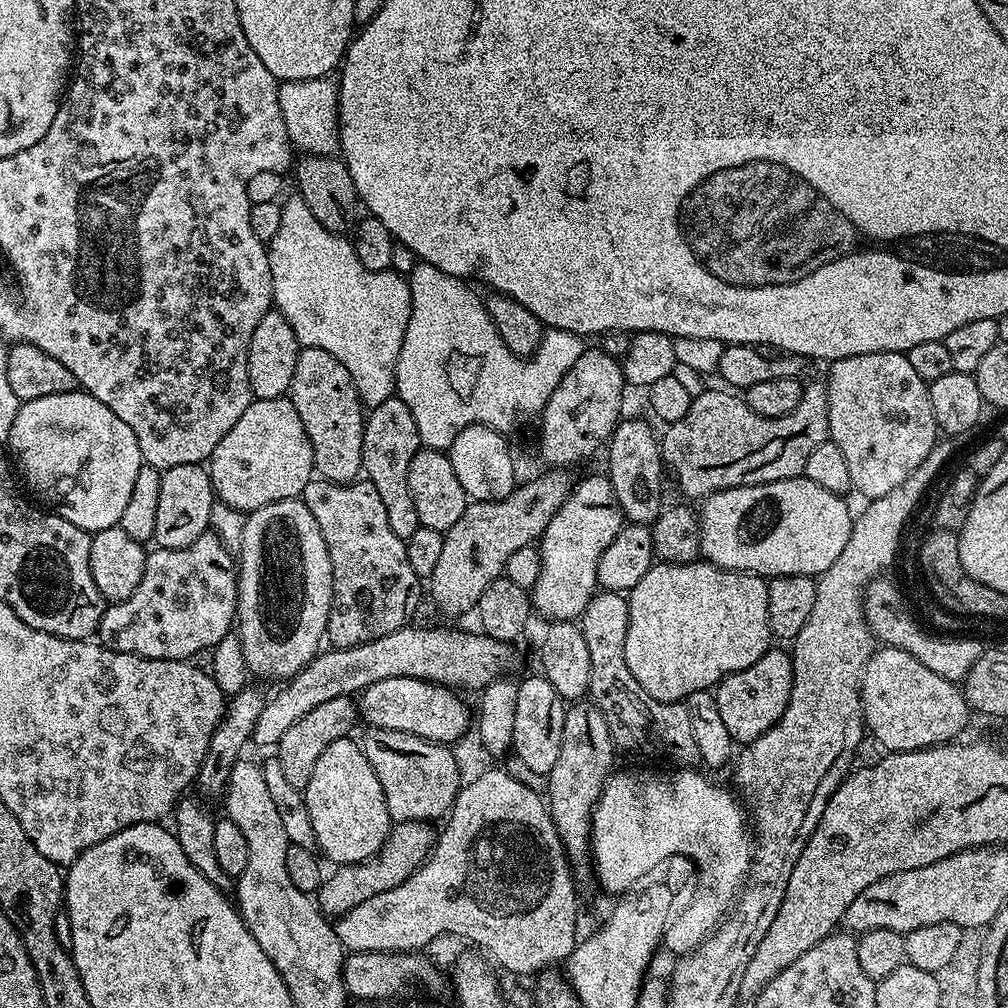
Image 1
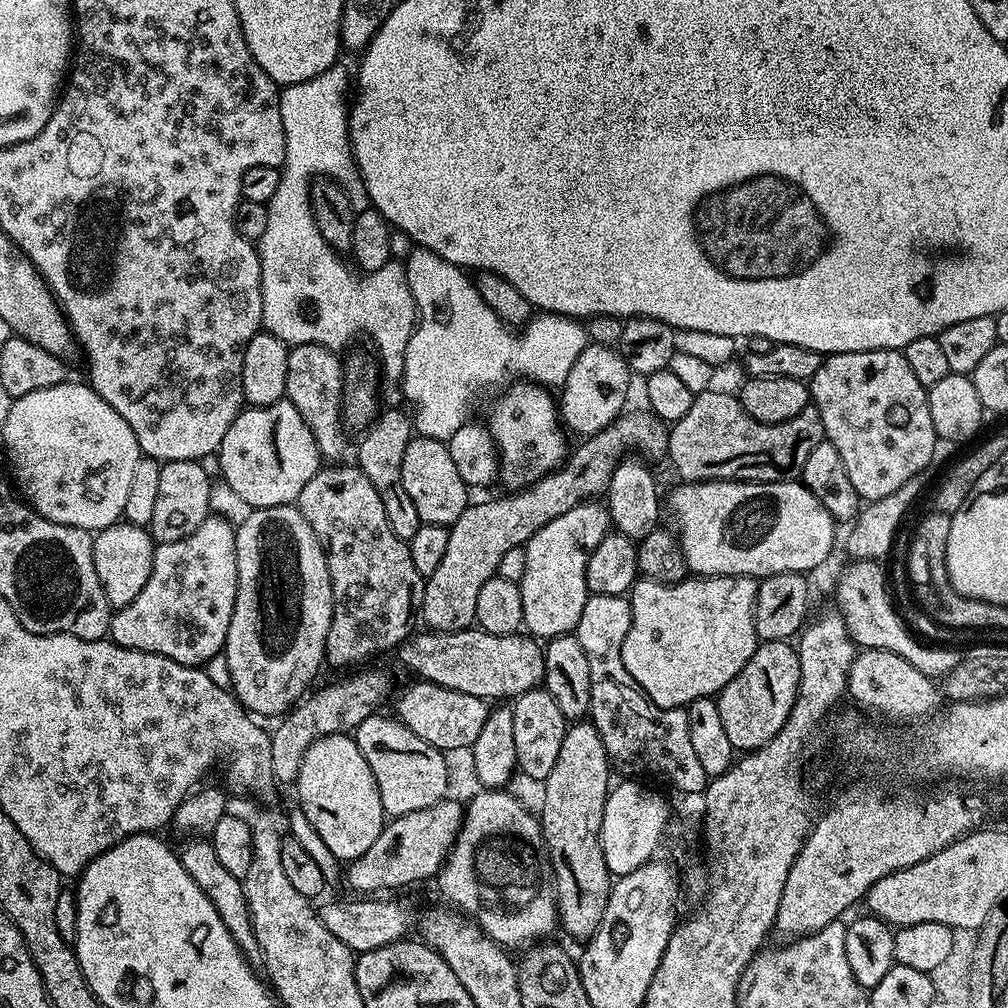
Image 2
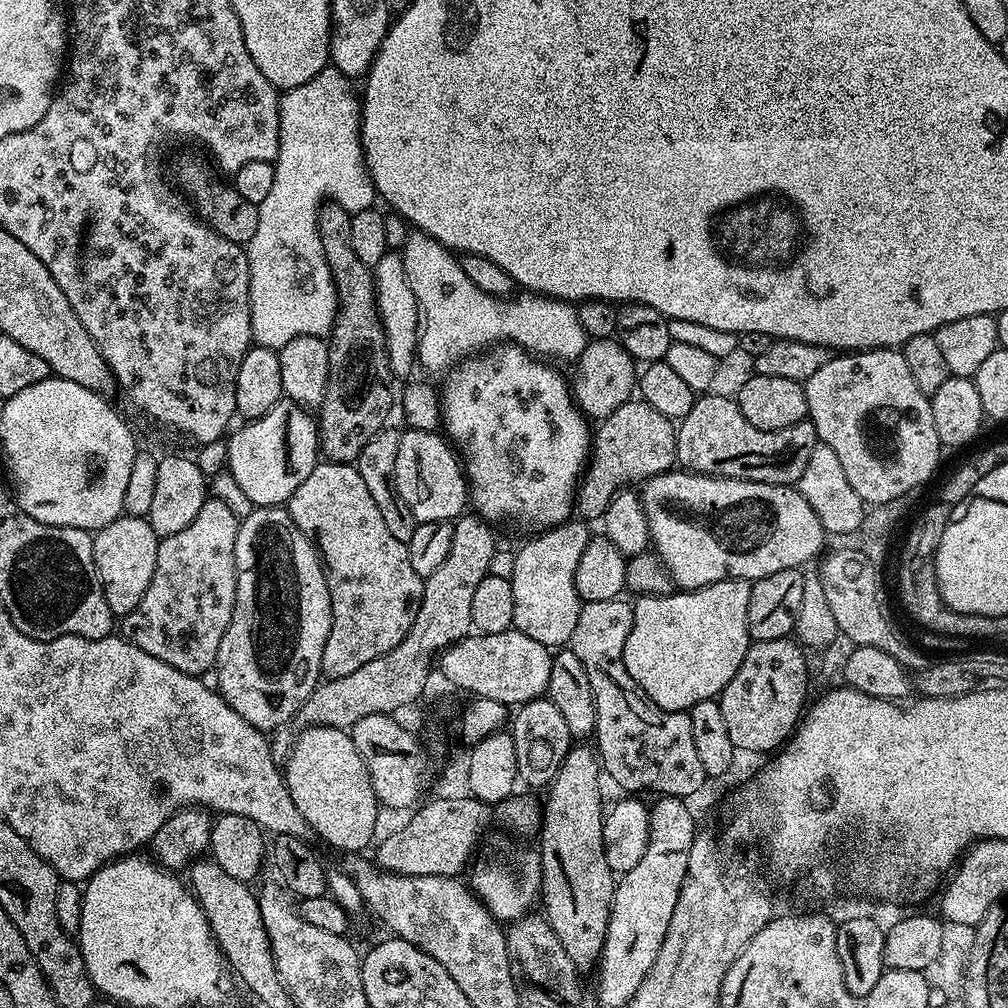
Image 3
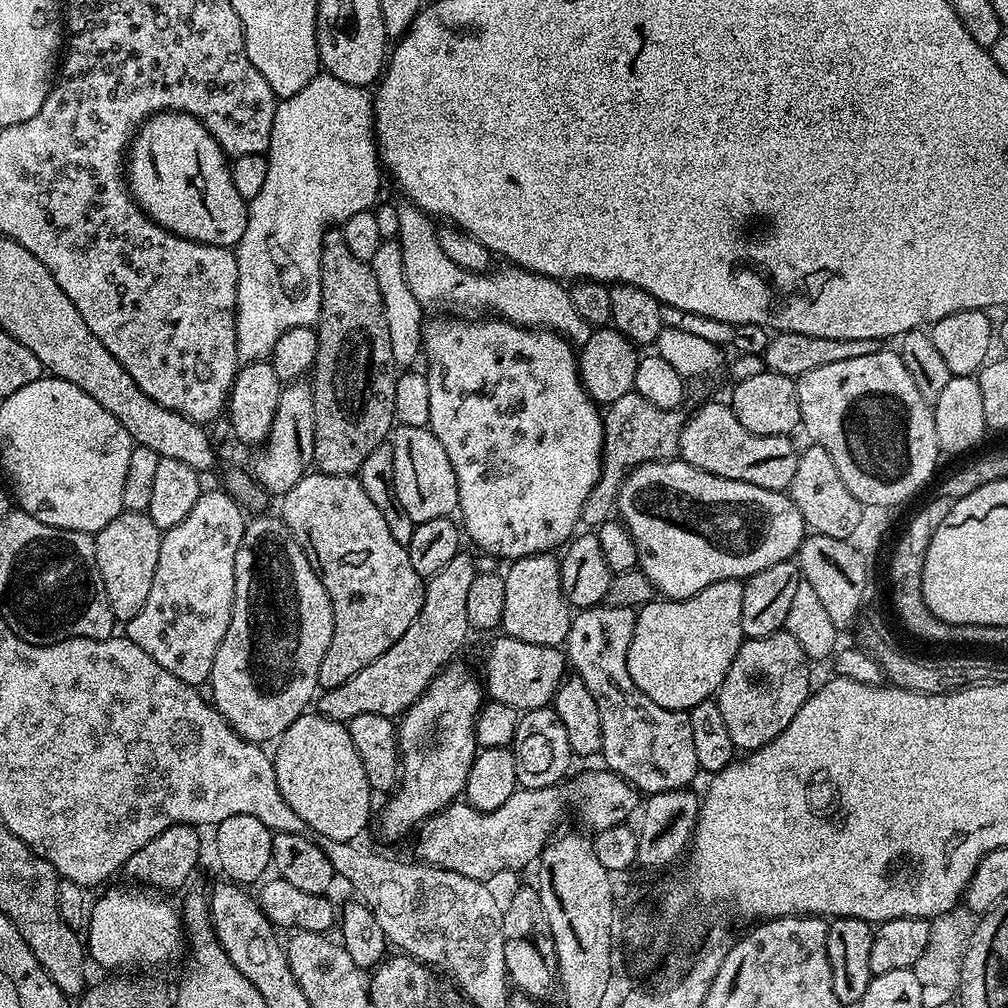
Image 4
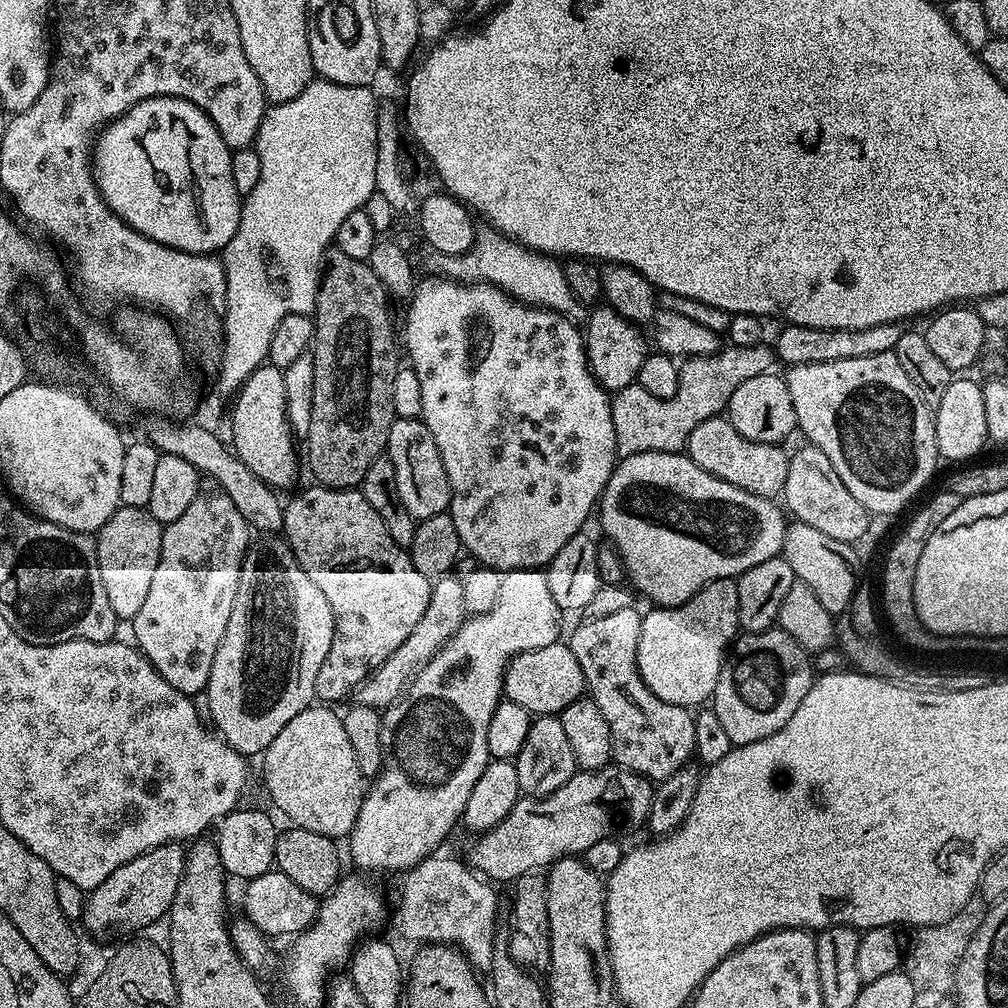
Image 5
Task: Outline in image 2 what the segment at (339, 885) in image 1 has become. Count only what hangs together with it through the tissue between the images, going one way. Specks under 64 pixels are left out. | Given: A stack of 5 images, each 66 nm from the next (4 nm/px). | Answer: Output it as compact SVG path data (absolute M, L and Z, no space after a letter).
M445 798L426 810L414 810L410 814L393 816L385 823L382 834L374 838L370 850L346 868L346 884L356 894L376 894L379 888L404 888L419 880L431 881L444 867L446 858L454 846L456 836L464 825L463 803Z

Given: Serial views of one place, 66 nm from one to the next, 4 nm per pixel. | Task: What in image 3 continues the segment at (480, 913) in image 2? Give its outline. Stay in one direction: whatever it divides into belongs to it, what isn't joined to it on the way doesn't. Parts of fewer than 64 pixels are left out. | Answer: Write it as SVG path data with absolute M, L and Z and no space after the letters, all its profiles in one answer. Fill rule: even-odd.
M511 835L492 836L479 845L474 859L470 864L470 887L476 893L495 920L501 922L519 922L537 907L541 899L540 879L542 866L540 853L535 847L528 844L519 844ZM489 839L489 840L488 840ZM488 840L488 841L487 841ZM485 843L485 844L484 844ZM532 908L532 909L531 909Z

